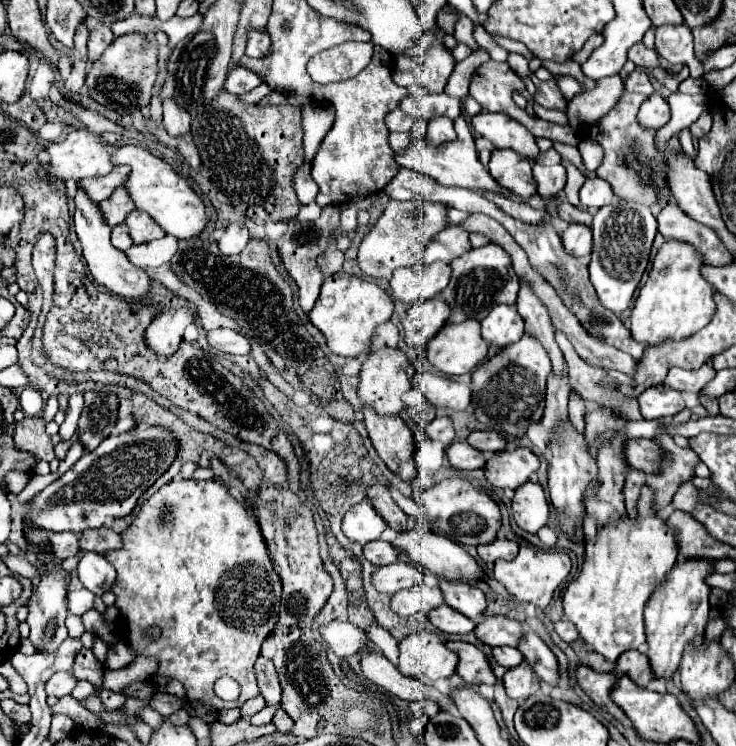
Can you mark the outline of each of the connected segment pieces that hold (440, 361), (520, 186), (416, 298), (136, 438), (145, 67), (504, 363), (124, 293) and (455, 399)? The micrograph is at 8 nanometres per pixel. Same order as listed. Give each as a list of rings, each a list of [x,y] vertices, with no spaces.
[[[477,320],[445,324],[427,348],[427,356],[435,370],[447,376],[475,370],[485,360],[487,352],[489,344],[483,340]]]
[[[495,150],[491,154],[489,172],[499,182],[501,188],[513,192],[523,202],[537,194],[537,182],[531,174],[531,162],[517,156],[517,152]]]
[[[445,262],[433,264],[417,264],[411,268],[397,268],[389,280],[393,298],[417,304],[441,294],[441,290],[449,284],[451,266]]]
[[[147,426],[147,428],[133,428],[123,434],[107,436],[95,450],[85,452],[79,462],[67,470],[61,478],[57,478],[53,484],[49,484],[43,492],[39,492],[29,504],[25,520],[31,524],[37,524],[39,528],[45,528],[49,532],[83,532],[87,528],[101,528],[107,518],[125,518],[135,508],[137,500],[143,496],[143,492],[157,482],[159,476],[167,472],[167,468],[173,464],[175,456],[179,452],[179,440],[169,428],[161,426]]]
[[[123,34],[117,36],[101,54],[101,58],[91,64],[91,70],[87,74],[87,88],[89,88],[89,96],[99,104],[119,114],[131,114],[149,104],[155,78],[157,78],[155,38],[145,34]]]
[[[525,332],[519,342],[501,348],[501,352],[473,372],[473,406],[477,420],[489,430],[501,432],[511,442],[521,438],[529,424],[543,416],[545,380],[549,372],[551,360],[545,348],[535,336]]]
[[[77,188],[77,194],[75,194],[73,224],[75,224],[75,232],[77,232],[81,248],[83,248],[83,258],[87,262],[87,268],[91,270],[91,276],[97,280],[97,284],[105,286],[109,292],[113,292],[121,298],[137,298],[137,296],[143,296],[147,292],[149,276],[141,268],[133,266],[127,260],[127,256],[111,244],[111,240],[109,240],[111,238],[111,226],[103,218],[99,204],[93,202],[83,188]]]
[[[419,372],[413,378],[413,386],[433,404],[449,410],[465,410],[471,404],[471,388],[449,380],[439,372]]]

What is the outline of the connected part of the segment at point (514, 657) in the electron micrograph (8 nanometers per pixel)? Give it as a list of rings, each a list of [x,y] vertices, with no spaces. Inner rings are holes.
[[[499,646],[499,648],[493,648],[493,658],[505,666],[505,668],[515,668],[523,662],[523,654],[513,648],[513,646]]]

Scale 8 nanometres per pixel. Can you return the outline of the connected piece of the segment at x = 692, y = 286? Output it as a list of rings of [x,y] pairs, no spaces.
[[[667,240],[659,248],[649,278],[631,310],[629,330],[633,340],[645,346],[659,346],[667,340],[679,342],[709,324],[715,312],[713,286],[703,280],[701,264],[701,256],[697,256],[691,246],[677,244],[677,240]]]

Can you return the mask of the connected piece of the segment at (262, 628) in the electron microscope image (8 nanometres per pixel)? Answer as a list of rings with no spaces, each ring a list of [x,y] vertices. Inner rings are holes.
[[[175,478],[173,482],[165,484],[157,494],[153,494],[149,500],[145,500],[141,512],[137,514],[133,524],[123,532],[121,538],[125,540],[125,548],[121,548],[117,552],[107,552],[105,558],[117,570],[117,588],[113,588],[113,594],[117,596],[115,604],[121,608],[121,614],[127,618],[127,630],[129,630],[127,638],[129,638],[129,644],[137,650],[137,654],[151,654],[151,656],[159,658],[159,670],[157,670],[159,676],[179,680],[185,686],[189,700],[199,700],[199,702],[203,702],[203,704],[207,704],[207,706],[211,706],[215,710],[221,710],[221,708],[241,708],[243,702],[247,702],[249,698],[259,696],[259,688],[257,688],[255,674],[253,674],[253,664],[255,664],[255,660],[259,656],[263,638],[267,638],[273,632],[275,622],[277,622],[279,600],[281,600],[281,578],[275,572],[273,562],[271,562],[271,558],[267,554],[267,546],[265,546],[263,536],[261,536],[259,524],[251,518],[251,514],[243,508],[243,504],[237,502],[229,494],[229,490],[221,482],[217,482],[217,480],[183,480],[183,478]],[[151,626],[159,626],[161,628],[161,636],[157,640],[151,640],[149,636],[145,636],[145,630],[151,628]],[[221,676],[231,676],[231,678],[235,678],[239,682],[239,686],[241,686],[239,700],[223,702],[221,698],[215,696],[213,684]]]

